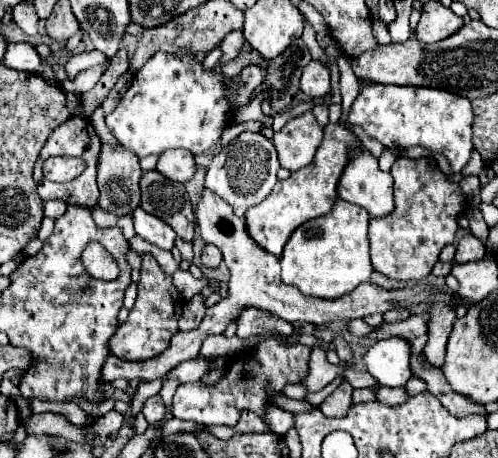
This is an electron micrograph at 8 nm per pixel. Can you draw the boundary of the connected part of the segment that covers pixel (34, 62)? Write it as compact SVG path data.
M11 43L5 53L5 65L19 71L35 73L43 65L43 57L31 43Z

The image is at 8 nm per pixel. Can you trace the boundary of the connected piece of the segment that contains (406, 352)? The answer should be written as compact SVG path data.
M403 337L375 341L365 353L367 371L387 387L403 387L411 379L411 345Z

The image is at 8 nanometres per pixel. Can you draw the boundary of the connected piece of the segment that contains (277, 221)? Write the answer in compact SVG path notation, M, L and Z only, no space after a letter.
M329 123L323 131L325 131L325 135L323 135L321 145L317 147L313 161L307 167L291 173L289 179L277 181L275 189L267 195L265 201L247 209L247 221L245 221L247 231L263 249L267 249L269 253L273 253L277 257L281 255L283 245L287 243L289 235L299 225L303 225L309 219L331 213L335 201L339 199L339 195L337 195L339 177L341 177L343 169L347 167L347 163L351 161L349 151L361 149L359 137L339 123Z

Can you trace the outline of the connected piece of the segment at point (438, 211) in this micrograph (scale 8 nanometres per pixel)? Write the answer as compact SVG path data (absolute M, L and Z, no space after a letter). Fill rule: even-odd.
M399 157L391 167L391 175L395 179L395 211L387 217L369 221L371 263L375 271L391 279L419 281L431 273L433 265L439 261L441 249L453 243L457 217L465 211L467 203L461 197L459 185L447 181L425 157Z

